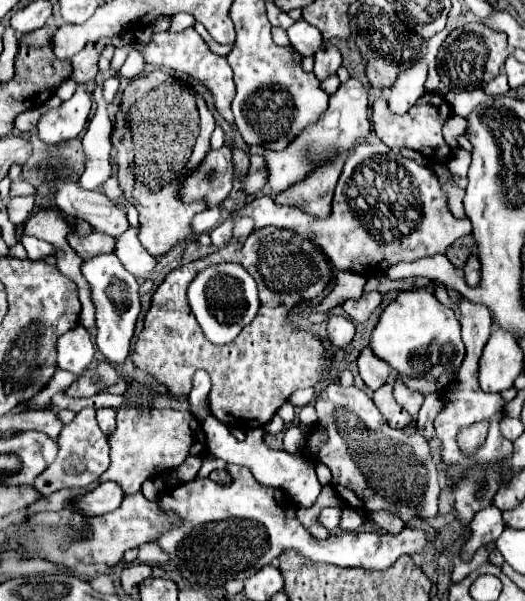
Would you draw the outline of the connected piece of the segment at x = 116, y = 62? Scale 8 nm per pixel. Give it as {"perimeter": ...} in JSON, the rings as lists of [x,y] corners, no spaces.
{"perimeter":[[[189,27],[189,29],[181,31],[181,33],[175,33],[175,35],[171,35],[171,33],[155,33],[155,35],[151,37],[149,45],[129,43],[127,47],[115,49],[113,58],[111,59],[111,71],[115,71],[115,73],[118,74],[117,71],[119,71],[126,60],[129,49],[141,51],[143,57],[145,57],[145,61],[147,61],[149,65],[155,65],[155,67],[167,65],[167,67],[171,67],[171,69],[175,69],[175,71],[189,73],[191,77],[195,77],[195,79],[199,79],[201,83],[205,83],[205,85],[211,89],[213,97],[215,97],[215,105],[217,105],[221,117],[227,119],[229,123],[233,123],[233,113],[231,113],[231,101],[233,101],[233,97],[235,97],[233,71],[231,71],[231,67],[229,67],[229,63],[227,63],[225,57],[219,57],[219,55],[215,55],[215,53],[209,51],[209,47],[205,45],[205,41],[201,39],[201,35],[199,35],[193,27]]]}

